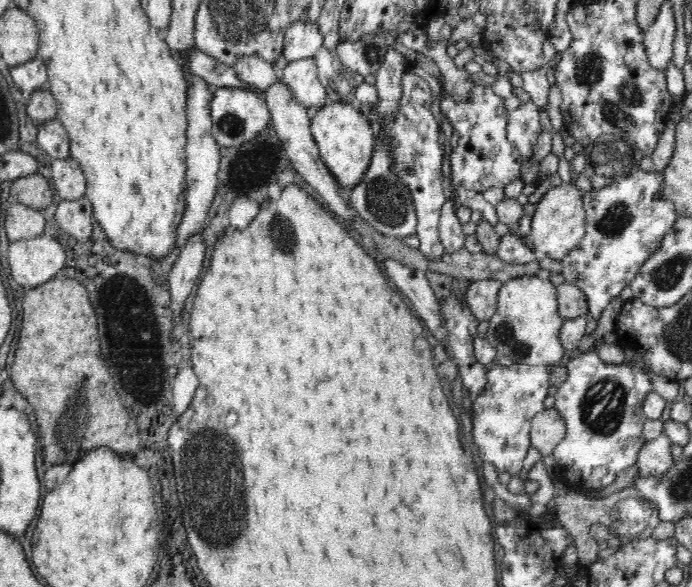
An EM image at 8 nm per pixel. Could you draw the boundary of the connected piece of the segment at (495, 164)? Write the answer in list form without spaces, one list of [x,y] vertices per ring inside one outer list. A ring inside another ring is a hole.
[[[443,76],[437,79],[442,84],[440,112],[452,123],[455,137],[449,156],[452,184],[482,193],[489,188],[504,188],[514,182],[521,171],[522,156],[507,139],[509,112],[504,109],[504,99],[494,93],[491,85],[475,83],[468,100],[456,102],[445,92]]]

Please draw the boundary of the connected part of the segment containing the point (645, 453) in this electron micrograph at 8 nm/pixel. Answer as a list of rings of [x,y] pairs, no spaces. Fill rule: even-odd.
[[[662,433],[654,440],[645,441],[638,452],[637,464],[640,476],[655,476],[664,480],[664,474],[674,466],[672,457],[673,442],[666,433]]]

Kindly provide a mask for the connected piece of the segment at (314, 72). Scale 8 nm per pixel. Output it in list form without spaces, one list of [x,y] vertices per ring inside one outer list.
[[[314,57],[288,63],[284,70],[282,70],[282,76],[280,76],[279,80],[287,86],[287,90],[293,96],[293,100],[304,108],[308,110],[314,108],[314,112],[317,112],[326,105],[327,92],[324,85],[320,82],[318,65]]]

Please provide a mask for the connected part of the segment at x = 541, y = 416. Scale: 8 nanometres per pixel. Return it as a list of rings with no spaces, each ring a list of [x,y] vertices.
[[[545,408],[531,419],[530,442],[545,457],[552,454],[556,445],[564,440],[566,432],[561,414],[554,408]]]

